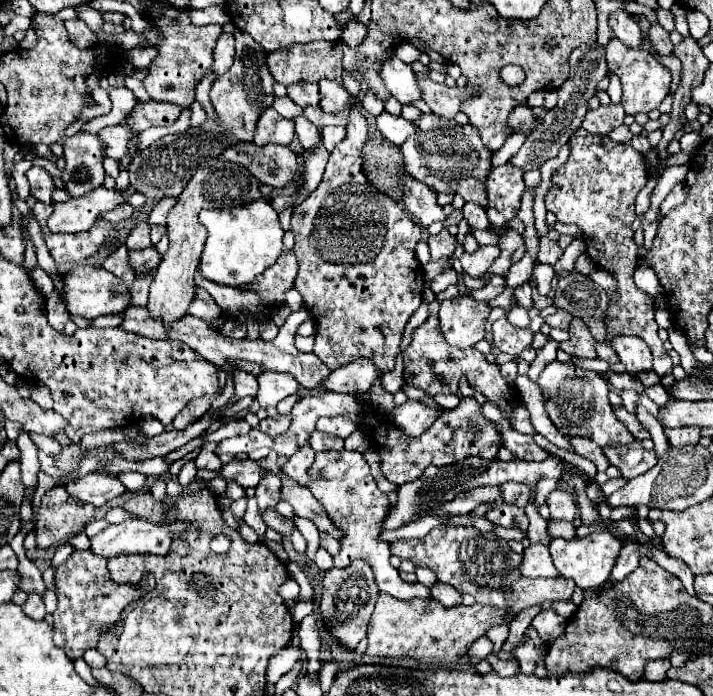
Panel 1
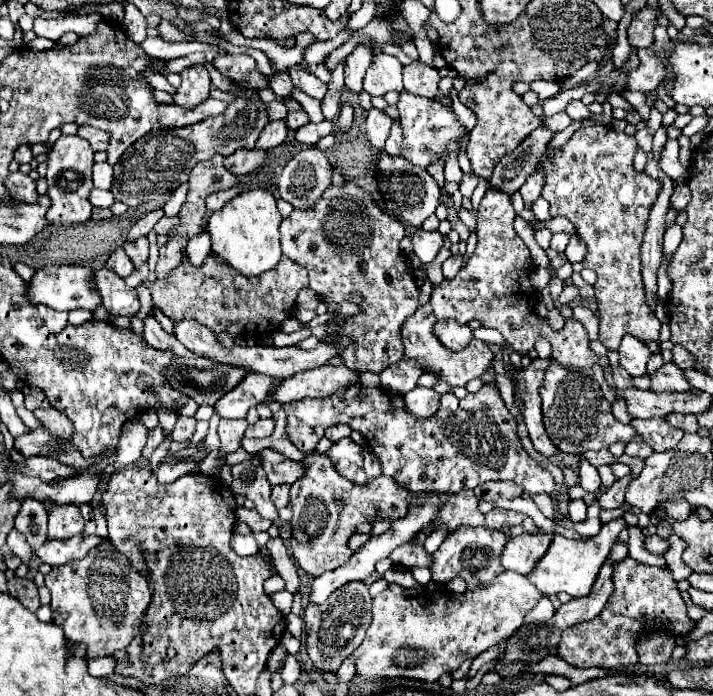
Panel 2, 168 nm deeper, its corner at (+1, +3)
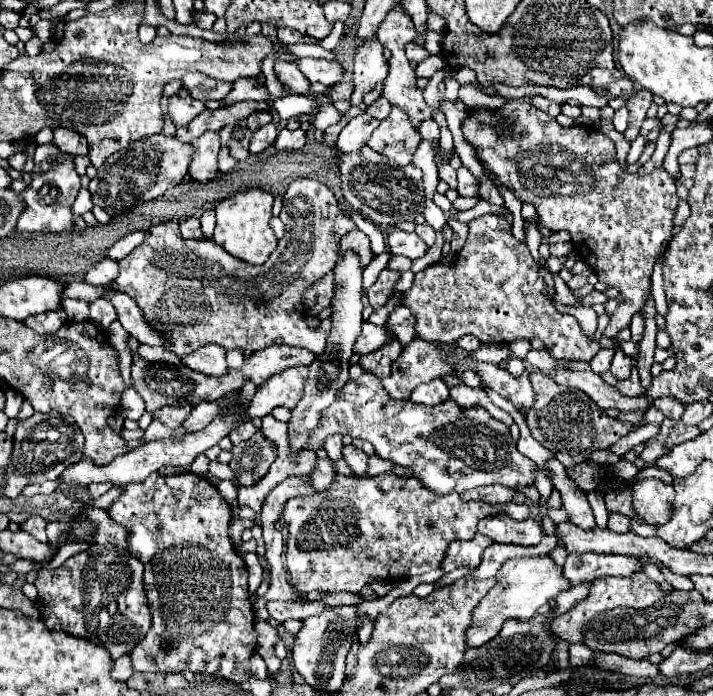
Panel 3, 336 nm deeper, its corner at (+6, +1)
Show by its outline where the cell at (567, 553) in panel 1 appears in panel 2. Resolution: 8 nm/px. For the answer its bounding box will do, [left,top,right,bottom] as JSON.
[527,518,625,598]

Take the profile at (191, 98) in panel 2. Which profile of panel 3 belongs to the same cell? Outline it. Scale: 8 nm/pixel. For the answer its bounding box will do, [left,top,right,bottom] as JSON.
[168,90,204,128]

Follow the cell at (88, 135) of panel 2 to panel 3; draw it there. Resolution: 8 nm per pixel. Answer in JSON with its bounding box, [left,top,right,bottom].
[52,128,88,154]

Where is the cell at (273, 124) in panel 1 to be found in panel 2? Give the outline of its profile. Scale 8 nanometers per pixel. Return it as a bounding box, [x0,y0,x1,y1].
[255,120,289,150]

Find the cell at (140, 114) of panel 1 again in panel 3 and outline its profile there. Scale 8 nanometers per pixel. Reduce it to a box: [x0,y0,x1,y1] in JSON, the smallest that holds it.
[178,100,272,142]

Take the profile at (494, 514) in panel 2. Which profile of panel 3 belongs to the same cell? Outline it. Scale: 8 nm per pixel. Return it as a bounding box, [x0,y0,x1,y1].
[478,516,542,546]

